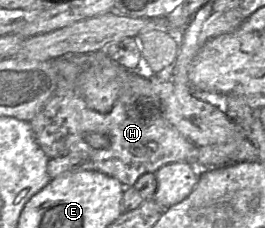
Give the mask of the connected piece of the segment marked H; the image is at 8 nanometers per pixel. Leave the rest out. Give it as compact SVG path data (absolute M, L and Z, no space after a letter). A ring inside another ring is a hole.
M113 63L111 67L109 67L113 71L115 71L116 81L119 86L119 95L118 98L109 113L99 113L87 107L85 102L82 99L74 98L74 97L63 97L63 96L53 96L42 108L41 110L33 117L33 119L29 122L31 128L33 130L33 134L35 140L44 151L44 153L49 158L56 157L65 157L65 156L84 156L86 157L94 166L94 170L106 174L110 177L116 178L125 188L133 186L136 181L145 173L156 173L162 166L174 163L174 162L184 162L189 163L190 165L195 165L198 160L198 147L186 139L166 118L162 104L158 95L154 92L152 83L149 78L155 75L146 65L142 64L140 69L128 70L118 63ZM90 132L95 132L99 134L105 134L110 139L110 146L108 148L93 148L85 141L85 135Z

